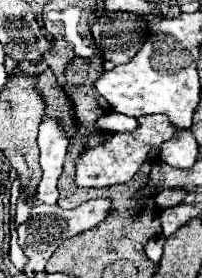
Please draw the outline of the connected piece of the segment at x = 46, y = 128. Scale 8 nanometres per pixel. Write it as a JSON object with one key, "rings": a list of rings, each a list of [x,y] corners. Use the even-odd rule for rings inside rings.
{"rings":[[[46,118],[38,130],[38,148],[40,148],[40,166],[42,166],[42,182],[38,186],[36,198],[44,204],[54,206],[58,202],[58,176],[62,174],[62,162],[68,148],[68,138],[64,130],[58,128],[58,122]]]}

